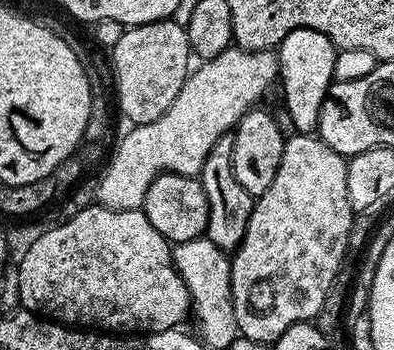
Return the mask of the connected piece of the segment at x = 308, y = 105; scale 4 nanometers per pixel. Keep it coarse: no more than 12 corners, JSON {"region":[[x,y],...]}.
{"region":[[313,28],[277,47],[287,118],[314,135],[337,48]]}

